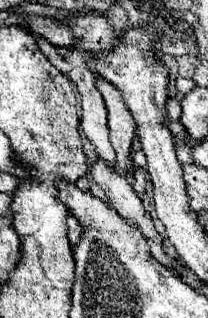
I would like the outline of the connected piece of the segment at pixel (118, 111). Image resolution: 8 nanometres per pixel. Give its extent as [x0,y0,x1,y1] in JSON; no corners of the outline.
[96,77,136,171]

